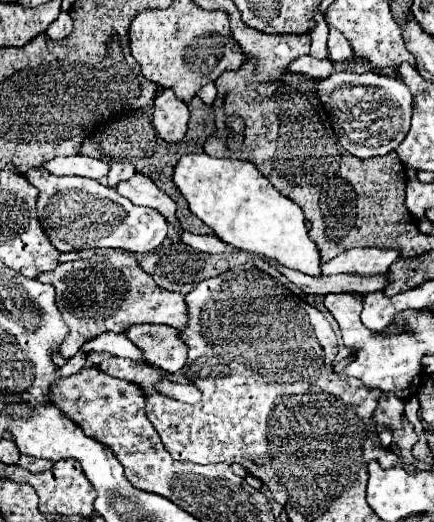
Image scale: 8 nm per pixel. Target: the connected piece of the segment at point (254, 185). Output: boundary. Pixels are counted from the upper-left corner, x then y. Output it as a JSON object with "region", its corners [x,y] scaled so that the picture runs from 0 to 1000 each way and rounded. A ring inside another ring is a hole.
{"region":[[[438,293],[401,320],[401,351],[429,377],[438,404],[516,466],[553,481],[631,496],[664,515],[742,531],[737,477],[710,450],[696,400],[673,381],[641,370],[585,312]]]}

